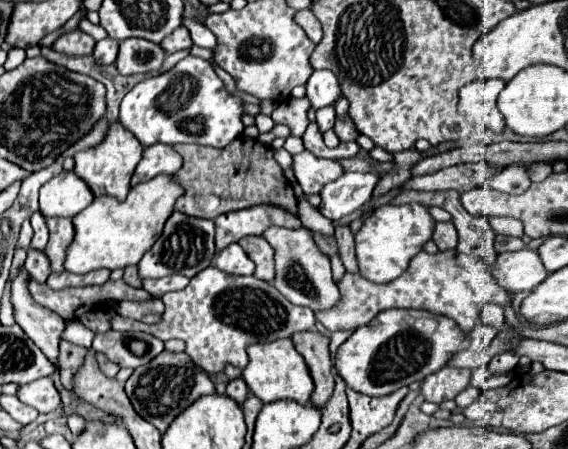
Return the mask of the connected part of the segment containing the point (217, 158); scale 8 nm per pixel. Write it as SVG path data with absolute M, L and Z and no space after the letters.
M238 136L234 142L230 142L230 146L222 150L198 144L176 144L174 150L184 160L182 168L174 174L174 182L184 188L182 198L176 202L176 210L196 218L216 218L218 214L254 204L276 204L296 212L292 186L284 178L280 164L274 160L274 150L266 148L256 138Z

